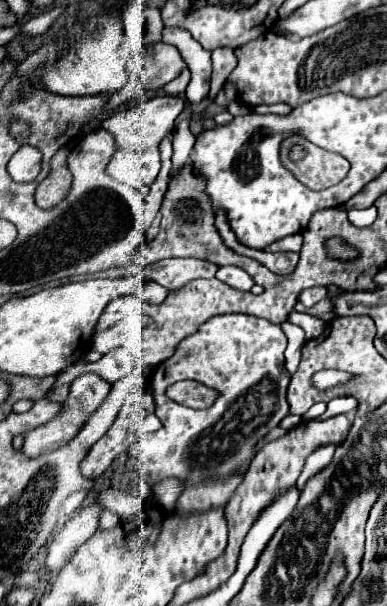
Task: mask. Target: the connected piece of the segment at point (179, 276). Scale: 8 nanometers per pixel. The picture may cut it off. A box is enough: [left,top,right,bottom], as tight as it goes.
[145,258,215,290]

